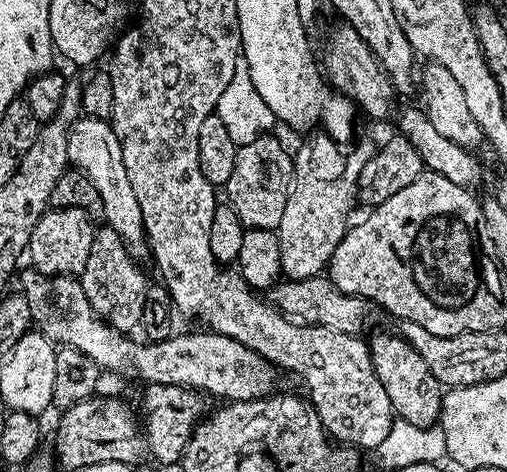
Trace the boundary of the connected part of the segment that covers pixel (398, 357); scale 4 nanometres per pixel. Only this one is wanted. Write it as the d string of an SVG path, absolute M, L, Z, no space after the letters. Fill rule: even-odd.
M399 333L376 335L373 339L367 340L367 345L372 354L372 363L376 366L378 377L386 389L386 397L390 397L393 412L410 425L437 426L446 391L438 381L438 377L430 373L430 365L426 365L422 357L418 357L418 353Z

